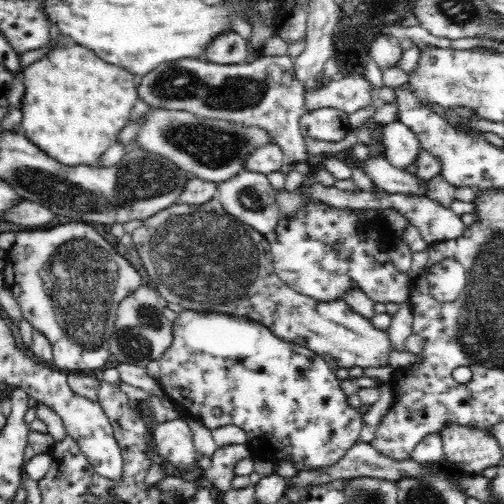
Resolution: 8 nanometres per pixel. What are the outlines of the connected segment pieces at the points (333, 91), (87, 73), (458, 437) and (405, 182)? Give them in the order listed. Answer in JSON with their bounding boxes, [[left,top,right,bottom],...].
[[305,74,378,114],[21,44,137,166],[441,423,503,474],[352,154,428,196]]

